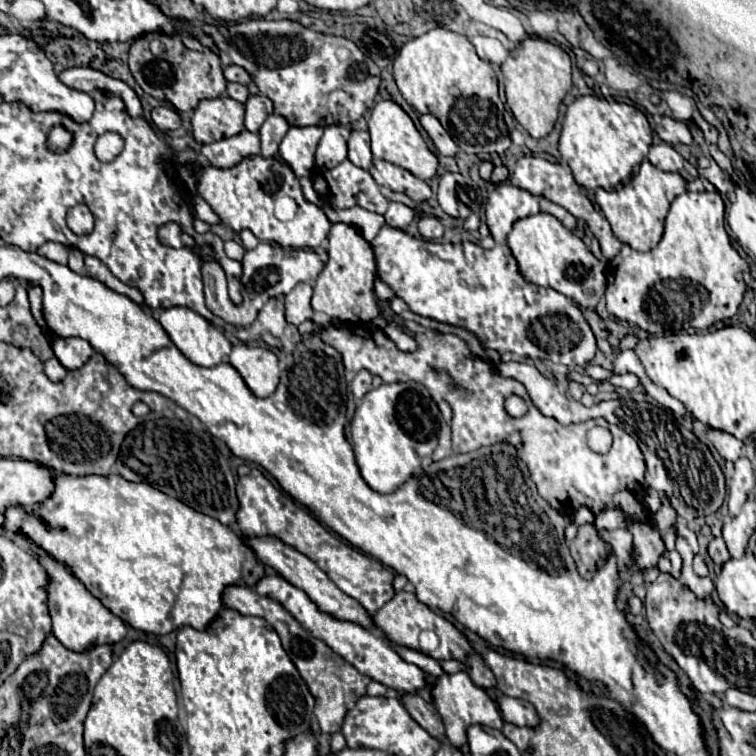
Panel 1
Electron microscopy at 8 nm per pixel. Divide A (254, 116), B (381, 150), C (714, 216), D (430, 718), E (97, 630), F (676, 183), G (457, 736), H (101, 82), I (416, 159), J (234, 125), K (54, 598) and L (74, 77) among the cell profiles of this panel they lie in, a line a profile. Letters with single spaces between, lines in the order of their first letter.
A
B I
C
D
E K
F
G
H L
J

